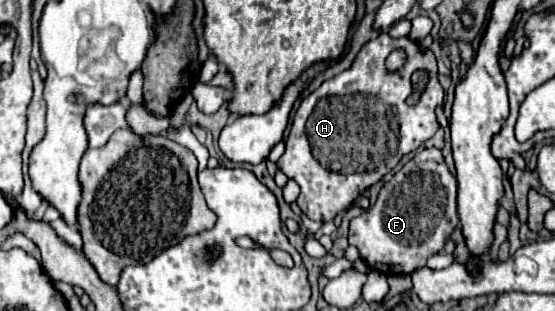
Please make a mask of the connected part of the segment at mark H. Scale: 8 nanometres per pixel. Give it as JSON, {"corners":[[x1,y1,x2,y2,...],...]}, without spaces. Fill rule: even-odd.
{"corners":[[379,33,369,41,355,57,351,69,323,83,301,101,295,113,285,141,285,153,277,165,287,177,299,183,301,193,297,205,301,211,313,221,333,221,365,189,375,185,387,171,393,171,403,155,415,151,423,141,435,135,439,129,435,107,443,101,443,95,443,87,437,79,437,61,431,49,419,47,411,37,393,39,387,33],[397,47,405,49,407,63,399,73,387,75,383,65,385,57],[417,69,429,71,427,91,419,91,411,81],[385,97,395,97,397,101,389,103]]}

